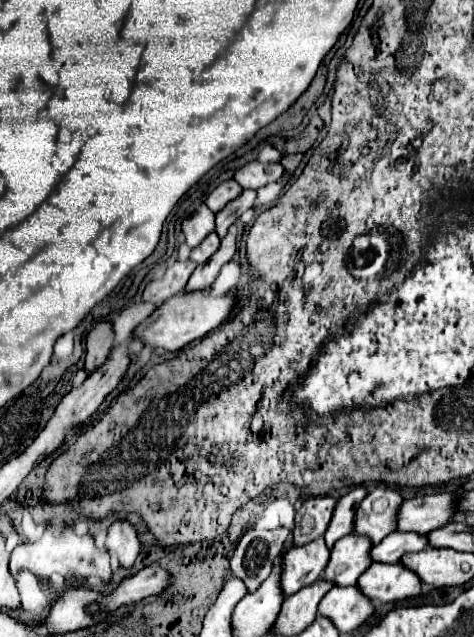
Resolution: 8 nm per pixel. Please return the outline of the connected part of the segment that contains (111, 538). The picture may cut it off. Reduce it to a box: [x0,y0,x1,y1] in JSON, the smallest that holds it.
[105,521,141,567]

